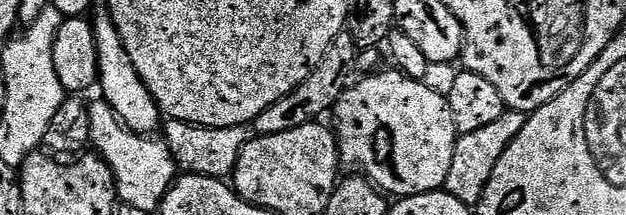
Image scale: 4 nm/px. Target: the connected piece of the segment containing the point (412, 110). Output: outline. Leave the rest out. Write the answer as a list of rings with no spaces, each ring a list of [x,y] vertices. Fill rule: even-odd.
[[[388,67],[384,73],[371,73],[356,85],[351,83],[344,88],[333,106],[334,113],[333,132],[338,141],[340,162],[344,166],[359,164],[358,172],[380,193],[398,199],[434,193],[446,186],[457,130],[447,99],[437,95],[437,91],[429,91],[422,80],[407,77],[394,67]]]

